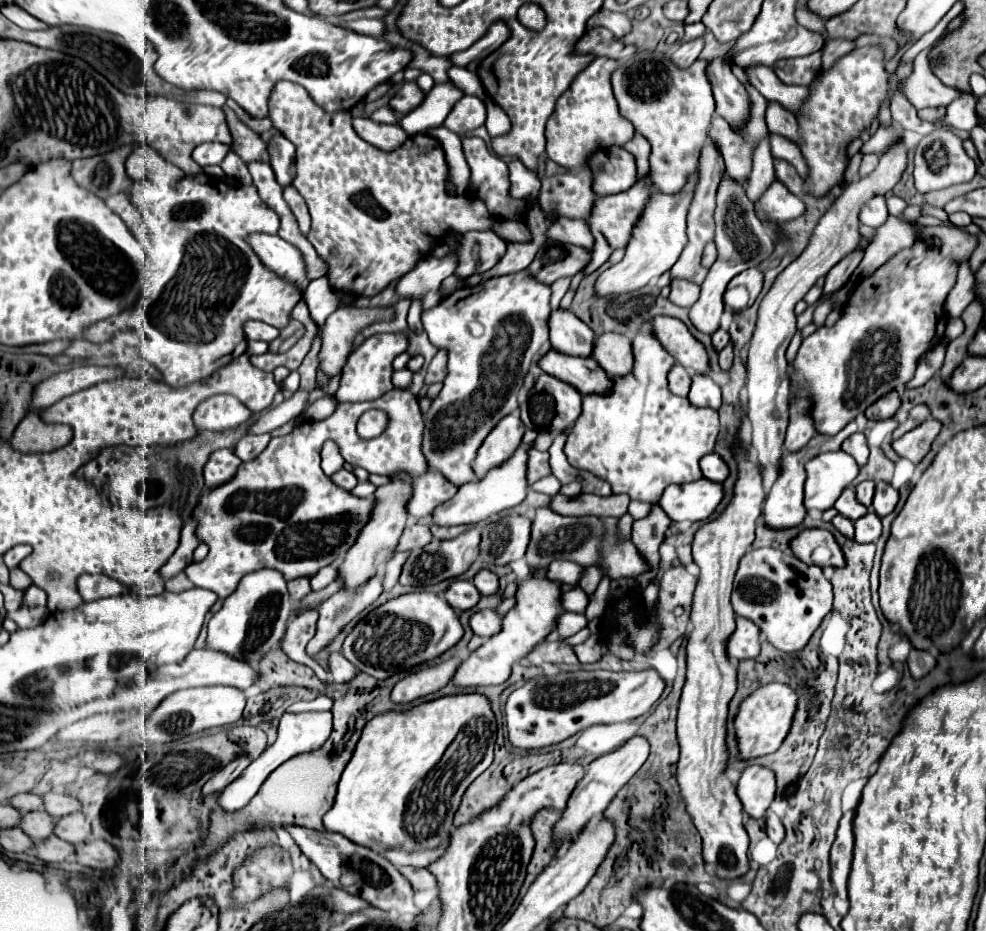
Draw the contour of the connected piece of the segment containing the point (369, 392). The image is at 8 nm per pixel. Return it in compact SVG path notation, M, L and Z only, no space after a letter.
M380 333L380 335L372 335L368 337L362 345L358 345L344 369L342 369L342 379L340 379L340 387L336 391L336 399L338 401L374 401L378 397L382 397L384 393L388 393L394 385L392 385L392 361L404 353L408 349L410 341L406 333Z

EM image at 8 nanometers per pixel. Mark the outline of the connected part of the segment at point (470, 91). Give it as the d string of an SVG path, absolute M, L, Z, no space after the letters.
M454 65L454 67L450 67L448 77L450 79L456 79L458 85L464 89L466 95L476 95L480 99L486 97L486 91L484 91L484 87L482 87L482 83L480 83L480 79L478 79L476 73L470 73L468 69Z

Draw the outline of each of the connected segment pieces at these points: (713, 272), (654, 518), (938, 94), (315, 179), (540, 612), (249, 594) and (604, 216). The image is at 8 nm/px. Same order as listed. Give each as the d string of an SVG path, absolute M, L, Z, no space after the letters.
M722 177L716 193L714 223L716 223L714 243L718 249L718 257L702 283L700 299L690 309L690 319L694 327L700 329L702 333L714 333L720 327L720 317L724 311L724 291L730 279L750 267L758 267L774 251L772 235L768 233L764 223L760 223L760 219L756 217L754 203L746 197L746 187L740 185L736 179Z
M656 503L652 507L652 513L640 521L634 521L632 527L632 543L636 545L636 549L642 553L642 557L648 561L648 565L652 567L648 573L640 575L636 581L636 589L644 591L644 587L656 577L658 571L658 561L660 561L660 553L658 547L664 541L664 535L670 527L670 517L660 509L660 505Z
M962 14L956 16L948 24L945 32L931 46L918 53L918 57L914 61L914 73L904 81L904 93L916 109L946 107L956 97L956 91L952 87L946 87L936 75L932 75L932 71L928 67L928 54L947 34L958 30L963 21Z
M280 81L272 91L270 119L274 127L296 145L294 187L304 197L312 217L308 241L328 263L328 281L336 291L356 297L376 295L388 283L410 271L418 259L426 257L432 245L446 241L450 231L482 231L492 225L492 216L483 201L467 195L452 197L446 193L444 181L448 167L444 149L428 133L412 135L402 147L394 151L380 151L358 137L348 111L324 113L318 105L312 105L312 99L300 85L288 81Z
M542 571L530 573L516 591L516 607L502 617L502 631L496 637L490 637L480 649L470 653L470 657L456 669L450 679L456 687L478 687L478 685L502 685L510 677L510 669L516 659L522 659L528 651L532 651L540 641L548 637L552 631L558 607L560 607L560 583L544 579Z
M260 569L256 573L248 573L240 581L236 593L226 597L222 609L208 621L206 647L236 657L248 665L254 665L276 643L280 643L280 639L286 633L286 623L292 609L294 603L288 597L282 573L276 573L272 569Z
M646 175L642 181L638 181L626 193L606 195L606 197L600 197L600 201L596 201L596 209L592 209L592 217L588 217L588 223L590 223L590 229L592 229L592 235L594 235L596 243L594 243L594 249L592 249L592 261L586 267L584 275L594 273L602 263L606 263L614 249L628 245L628 241L632 237L632 229L636 227L636 223L638 223L638 219L640 219L640 215L642 215L642 211L644 211L644 207L648 203L648 199L652 197L652 193L654 193L652 181Z

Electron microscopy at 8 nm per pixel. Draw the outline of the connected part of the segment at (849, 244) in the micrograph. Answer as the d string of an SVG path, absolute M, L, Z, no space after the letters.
M904 139L894 141L890 149L880 157L878 167L858 179L852 181L840 197L834 201L834 205L828 209L828 213L820 219L818 227L814 229L814 235L808 243L808 247L800 253L798 259L794 259L774 281L770 291L760 303L758 311L758 323L754 329L754 335L748 343L748 357L746 357L746 397L748 397L748 419L752 423L752 449L756 451L756 459L762 467L768 463L780 465L780 457L784 453L784 433L788 427L788 361L784 357L794 333L796 333L796 315L794 315L794 305L804 299L804 295L812 289L818 277L824 277L844 253L850 253L858 241L858 213L862 205L872 199L874 195L886 195L902 177L906 171L906 161L908 161L908 147Z

